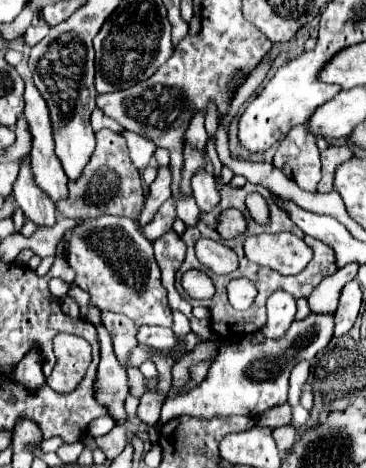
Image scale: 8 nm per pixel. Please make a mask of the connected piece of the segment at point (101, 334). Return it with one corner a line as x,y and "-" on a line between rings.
95,325
99,345
101,345
101,361
97,369
97,383
95,383
95,397
109,409
109,415
115,421
125,421
123,401
129,395
127,391
127,373
119,367
119,361
113,353
111,335
103,325

